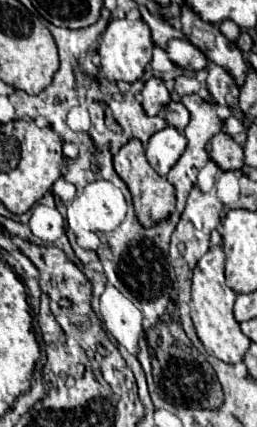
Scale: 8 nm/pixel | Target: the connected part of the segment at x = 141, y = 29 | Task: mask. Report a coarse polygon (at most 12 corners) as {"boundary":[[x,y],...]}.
{"boundary":[[114,19],[100,37],[100,69],[134,83],[154,49],[148,25]]}

